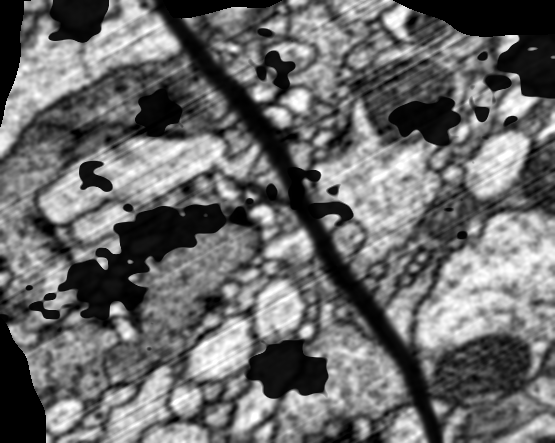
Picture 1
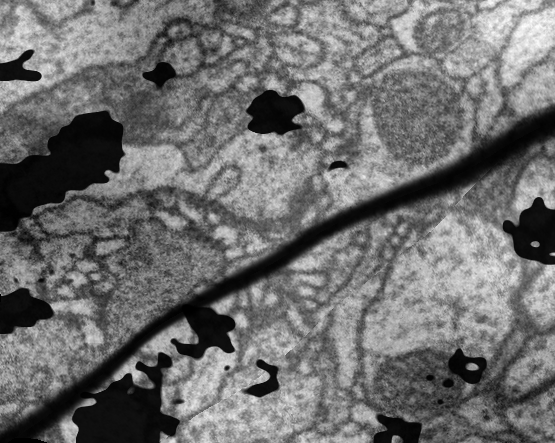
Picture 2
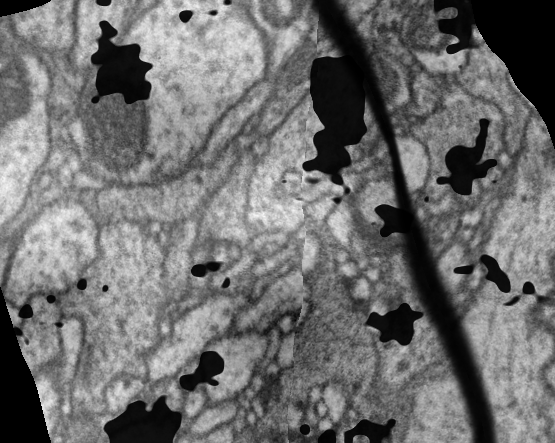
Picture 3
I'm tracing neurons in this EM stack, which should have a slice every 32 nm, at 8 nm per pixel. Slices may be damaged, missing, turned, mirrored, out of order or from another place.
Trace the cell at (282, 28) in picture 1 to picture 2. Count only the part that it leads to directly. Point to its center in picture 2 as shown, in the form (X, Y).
(286, 17)

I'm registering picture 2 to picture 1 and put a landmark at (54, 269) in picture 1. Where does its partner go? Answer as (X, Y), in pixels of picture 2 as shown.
(20, 257)

